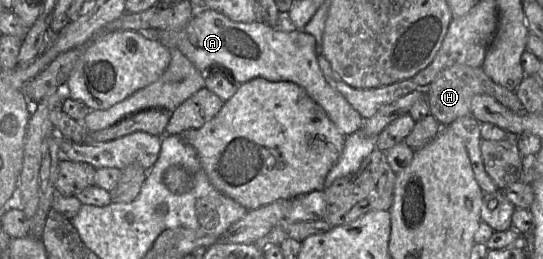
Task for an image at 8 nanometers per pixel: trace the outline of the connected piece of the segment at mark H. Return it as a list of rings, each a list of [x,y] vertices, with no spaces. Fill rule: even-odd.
[[[454,64],[444,69],[427,87],[427,101],[430,114],[443,126],[457,118],[471,116],[471,101],[474,96],[485,94],[513,112],[524,112],[522,103],[514,91],[509,90],[488,77],[482,67]]]

